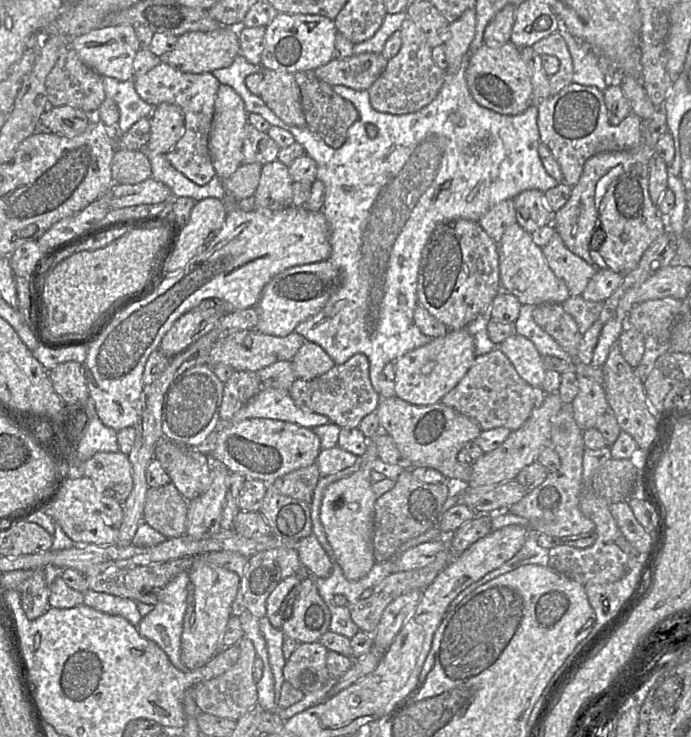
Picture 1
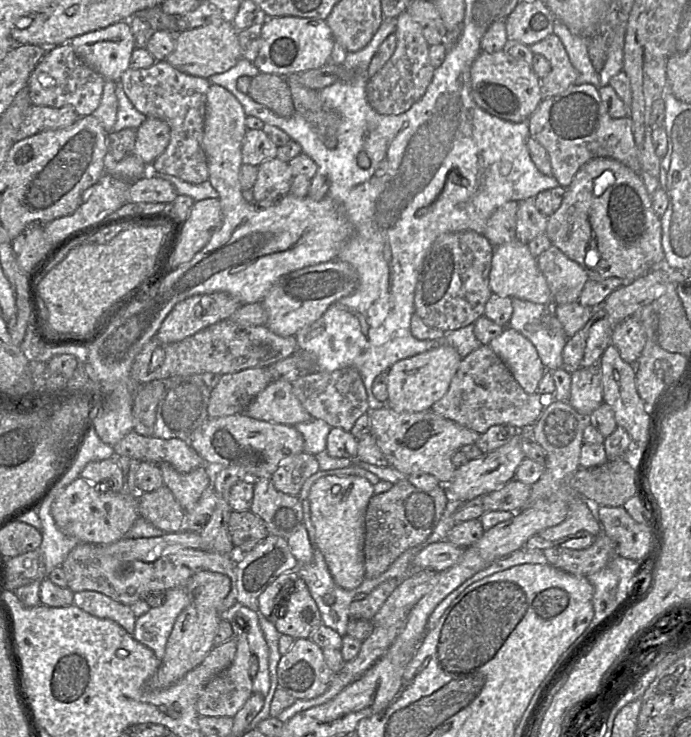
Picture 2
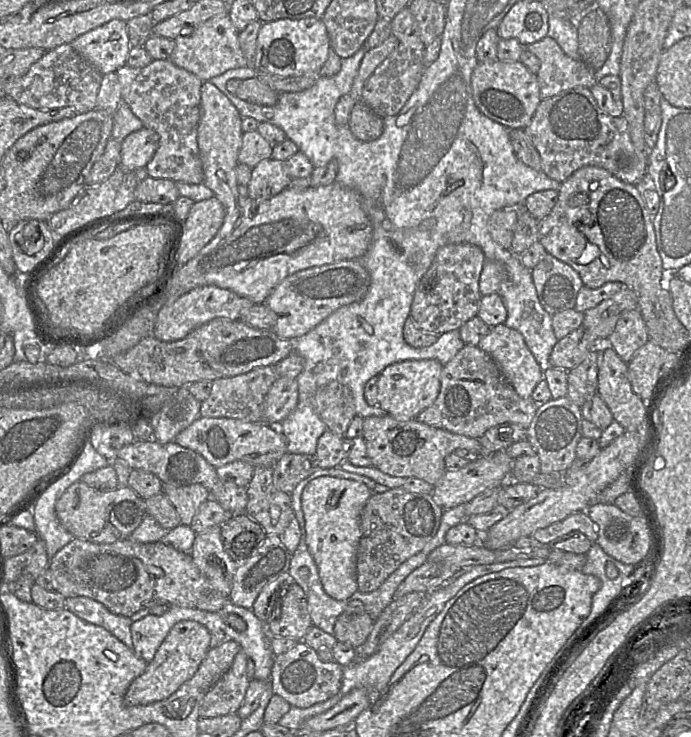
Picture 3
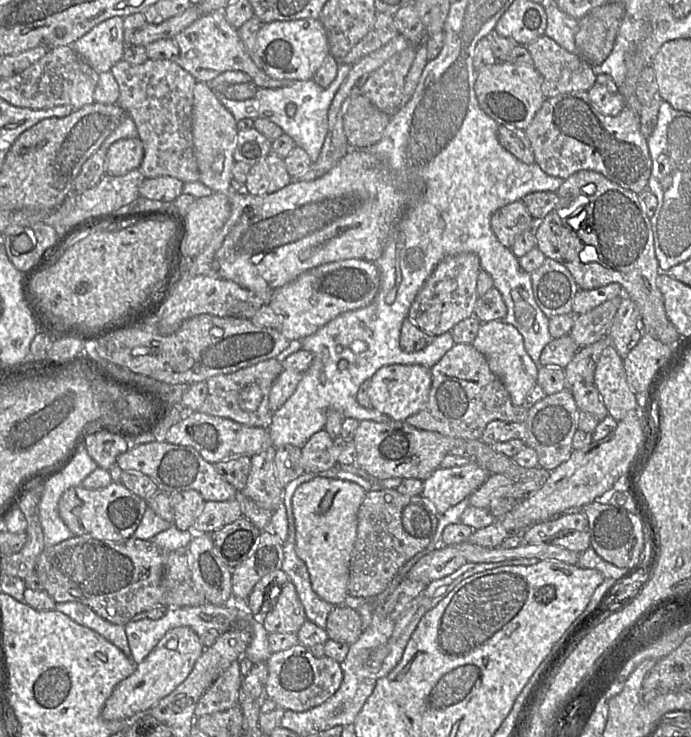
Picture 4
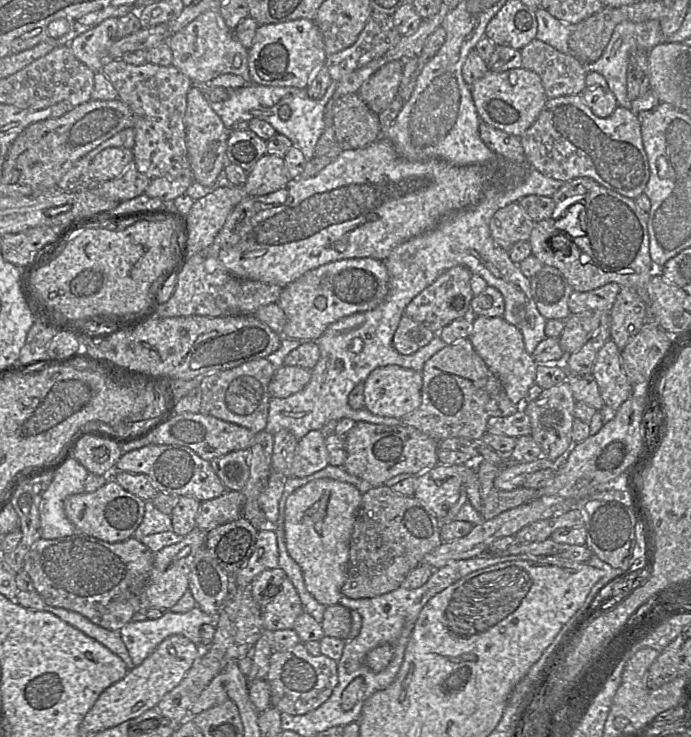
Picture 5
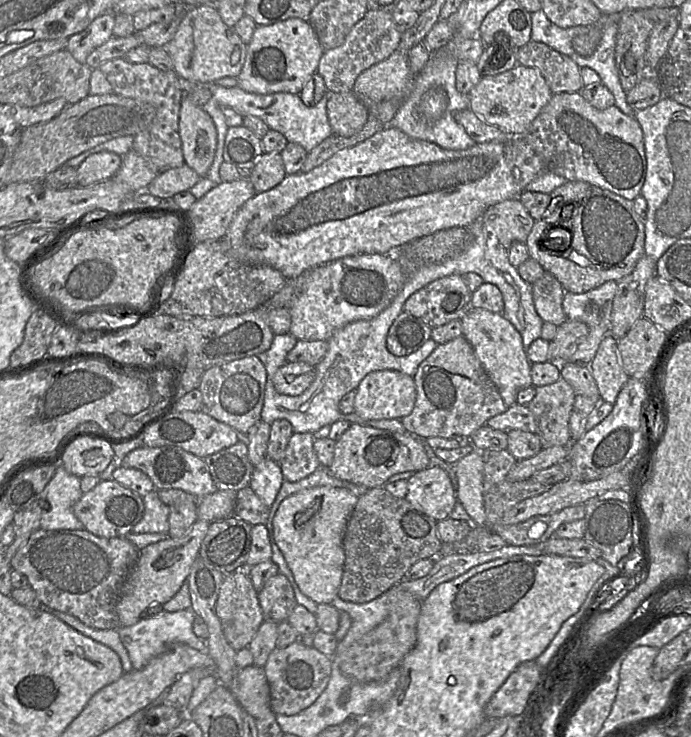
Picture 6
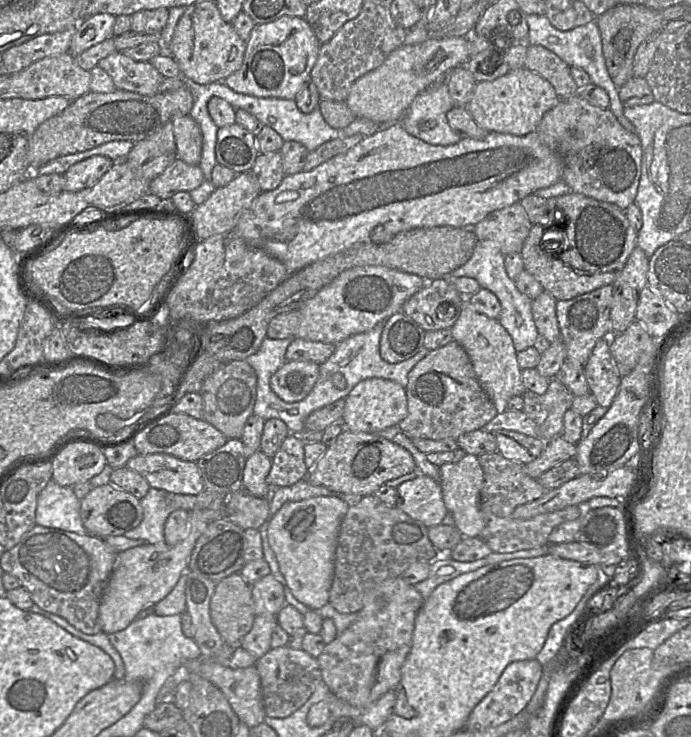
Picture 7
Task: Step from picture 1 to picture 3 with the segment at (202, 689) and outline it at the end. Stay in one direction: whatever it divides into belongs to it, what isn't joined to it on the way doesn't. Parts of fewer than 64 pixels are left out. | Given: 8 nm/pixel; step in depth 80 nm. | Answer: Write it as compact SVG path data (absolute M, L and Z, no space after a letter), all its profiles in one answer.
M241 649L228 671L204 696L199 708L200 717L237 713L251 680L246 673L247 660L248 656Z

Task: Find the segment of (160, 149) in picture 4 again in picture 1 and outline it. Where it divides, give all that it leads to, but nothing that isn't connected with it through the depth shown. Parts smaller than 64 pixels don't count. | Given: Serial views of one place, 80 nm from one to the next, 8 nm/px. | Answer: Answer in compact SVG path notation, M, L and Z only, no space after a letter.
M165 60L147 73L135 75L133 79L137 93L145 102L153 106L169 103L180 107L184 116L185 133L165 156L175 169L192 182L199 186L206 185L216 175L209 151L209 136L220 81L211 72L186 73Z

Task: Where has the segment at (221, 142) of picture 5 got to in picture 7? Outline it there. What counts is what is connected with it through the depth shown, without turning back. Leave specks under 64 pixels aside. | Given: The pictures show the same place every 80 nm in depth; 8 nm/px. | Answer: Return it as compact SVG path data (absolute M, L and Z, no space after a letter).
M188 115L172 118L176 156L189 165L198 165L202 156L203 136L198 123Z

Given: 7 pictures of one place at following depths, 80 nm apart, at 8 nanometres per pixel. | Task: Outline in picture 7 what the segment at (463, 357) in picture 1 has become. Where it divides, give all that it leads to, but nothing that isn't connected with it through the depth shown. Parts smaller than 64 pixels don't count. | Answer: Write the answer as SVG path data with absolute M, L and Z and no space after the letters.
M371 378L358 383L345 397L345 407L341 423L345 430L374 434L380 430L399 426L408 415L408 402L405 387L400 384Z

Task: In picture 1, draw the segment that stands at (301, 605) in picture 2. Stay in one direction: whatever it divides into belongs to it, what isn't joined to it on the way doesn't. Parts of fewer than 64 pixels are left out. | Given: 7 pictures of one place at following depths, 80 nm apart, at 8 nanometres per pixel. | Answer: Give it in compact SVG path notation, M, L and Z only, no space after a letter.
M309 576L301 581L299 593L292 605L292 615L284 621L281 631L286 637L299 643L319 642L321 636L330 631L331 613L329 607L320 596L314 578Z

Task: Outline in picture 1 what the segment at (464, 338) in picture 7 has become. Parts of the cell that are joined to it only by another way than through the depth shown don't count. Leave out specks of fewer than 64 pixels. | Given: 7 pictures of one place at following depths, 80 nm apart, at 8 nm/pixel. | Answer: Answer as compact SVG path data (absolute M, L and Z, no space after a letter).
M514 334L499 344L499 349L510 360L522 379L532 387L542 388L547 370L531 340Z

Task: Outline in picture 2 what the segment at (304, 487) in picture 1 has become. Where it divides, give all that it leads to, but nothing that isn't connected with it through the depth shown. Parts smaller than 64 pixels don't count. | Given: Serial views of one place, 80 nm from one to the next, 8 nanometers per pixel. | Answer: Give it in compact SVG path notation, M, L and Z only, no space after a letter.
M303 452L283 460L271 480L278 491L299 496L304 482L319 470L316 456Z

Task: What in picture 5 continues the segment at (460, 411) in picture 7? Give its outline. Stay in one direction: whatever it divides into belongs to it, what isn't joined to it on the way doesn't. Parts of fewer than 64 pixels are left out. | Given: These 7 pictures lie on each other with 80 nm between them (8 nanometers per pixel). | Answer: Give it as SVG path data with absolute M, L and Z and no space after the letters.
M469 339L447 345L434 354L424 364L421 374L421 405L401 420L404 425L437 441L457 438L480 442L490 418L511 416L522 408L510 401L501 382L477 354Z

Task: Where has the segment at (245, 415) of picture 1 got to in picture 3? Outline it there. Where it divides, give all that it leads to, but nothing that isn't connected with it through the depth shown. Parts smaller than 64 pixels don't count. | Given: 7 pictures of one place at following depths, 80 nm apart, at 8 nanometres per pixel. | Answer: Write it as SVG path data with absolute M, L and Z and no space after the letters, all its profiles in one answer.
M278 377L266 395L263 422L270 425L279 425L295 410L297 404L297 379Z

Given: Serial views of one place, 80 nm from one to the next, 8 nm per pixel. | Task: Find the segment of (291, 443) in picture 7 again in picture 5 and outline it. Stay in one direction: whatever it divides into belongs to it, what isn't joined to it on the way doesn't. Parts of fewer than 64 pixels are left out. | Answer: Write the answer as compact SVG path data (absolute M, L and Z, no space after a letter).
M310 431L298 440L290 469L291 477L305 477L329 465L325 438L321 431Z

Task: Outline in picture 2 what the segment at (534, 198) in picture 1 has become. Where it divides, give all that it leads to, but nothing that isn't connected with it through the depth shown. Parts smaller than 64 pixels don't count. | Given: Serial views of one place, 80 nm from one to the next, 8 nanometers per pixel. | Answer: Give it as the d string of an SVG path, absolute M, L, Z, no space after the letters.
M534 197L522 200L516 213L516 240L528 244L535 237L545 233L548 217L535 206Z

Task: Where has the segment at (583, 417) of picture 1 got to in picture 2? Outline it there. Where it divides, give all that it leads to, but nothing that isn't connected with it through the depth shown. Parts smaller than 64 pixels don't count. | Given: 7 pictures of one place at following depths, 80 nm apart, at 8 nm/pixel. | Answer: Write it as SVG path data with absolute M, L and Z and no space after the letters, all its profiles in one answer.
M598 364L578 368L571 373L570 405L588 417L603 401L601 370Z

